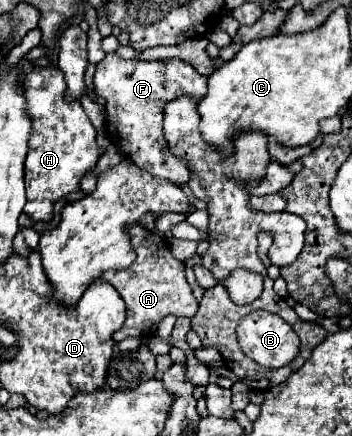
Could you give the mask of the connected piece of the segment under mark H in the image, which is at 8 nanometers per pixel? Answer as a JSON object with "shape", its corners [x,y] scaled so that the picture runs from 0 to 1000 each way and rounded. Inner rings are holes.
{"shape":[[[99,154],[71,170],[71,229],[77,266],[94,284],[82,312],[82,344],[71,362],[71,427],[77,468],[65,486],[94,509],[139,509],[153,495],[153,468],[185,445],[230,436],[224,417],[236,399],[264,385],[281,367],[270,330],[270,294],[247,271],[236,243],[213,234],[185,234],[185,179],[165,156]]]}

